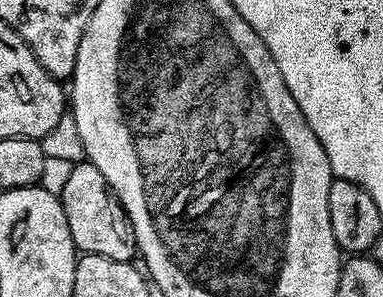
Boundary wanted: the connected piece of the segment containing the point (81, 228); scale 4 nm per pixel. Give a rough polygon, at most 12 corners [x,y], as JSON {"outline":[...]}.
{"outline":[[81,161],[58,196],[77,252],[132,263],[120,198]]}

